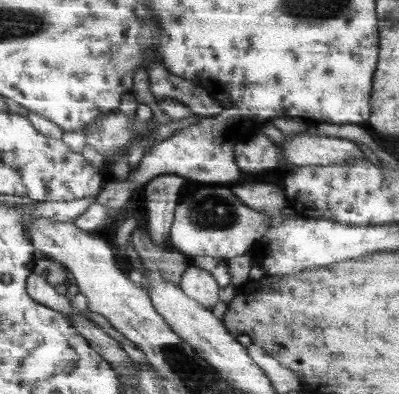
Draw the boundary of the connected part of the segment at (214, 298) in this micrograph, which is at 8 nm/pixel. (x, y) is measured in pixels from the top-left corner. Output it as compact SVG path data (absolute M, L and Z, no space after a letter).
M190 264L178 285L190 297L200 301L206 309L212 309L212 306L218 303L221 285L212 273L208 273L197 265Z

